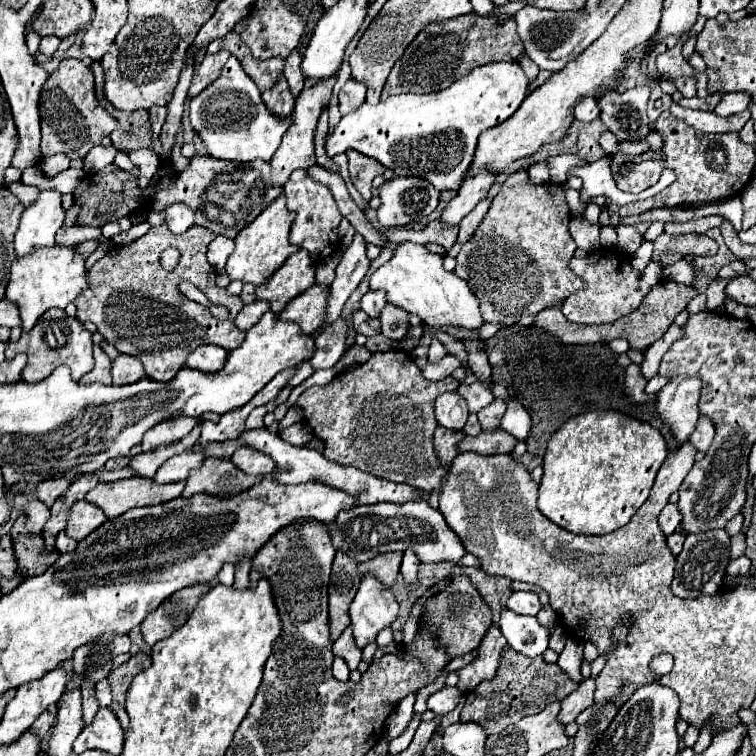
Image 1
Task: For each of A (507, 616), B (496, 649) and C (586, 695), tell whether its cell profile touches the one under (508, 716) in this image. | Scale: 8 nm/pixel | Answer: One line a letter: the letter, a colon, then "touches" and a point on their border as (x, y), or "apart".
A: touches (523, 654)
B: touches (491, 678)
C: touches (571, 692)

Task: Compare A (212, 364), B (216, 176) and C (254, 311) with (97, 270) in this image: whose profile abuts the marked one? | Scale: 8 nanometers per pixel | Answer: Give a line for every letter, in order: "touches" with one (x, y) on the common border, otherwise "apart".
A: touches (201, 344)
B: touches (206, 228)
C: touches (234, 321)

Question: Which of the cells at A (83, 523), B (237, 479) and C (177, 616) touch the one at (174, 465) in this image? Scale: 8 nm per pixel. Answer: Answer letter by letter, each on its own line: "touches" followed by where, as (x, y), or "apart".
A: apart
B: touches (193, 468)
C: apart

